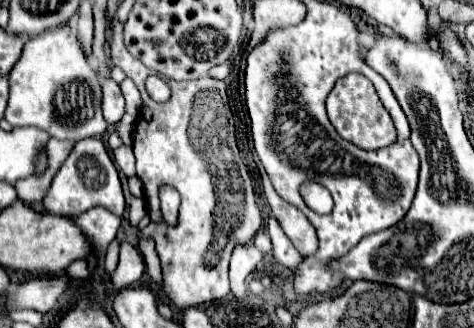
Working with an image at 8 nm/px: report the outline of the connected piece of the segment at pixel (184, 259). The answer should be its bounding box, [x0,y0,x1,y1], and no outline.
[110,20,262,312]

